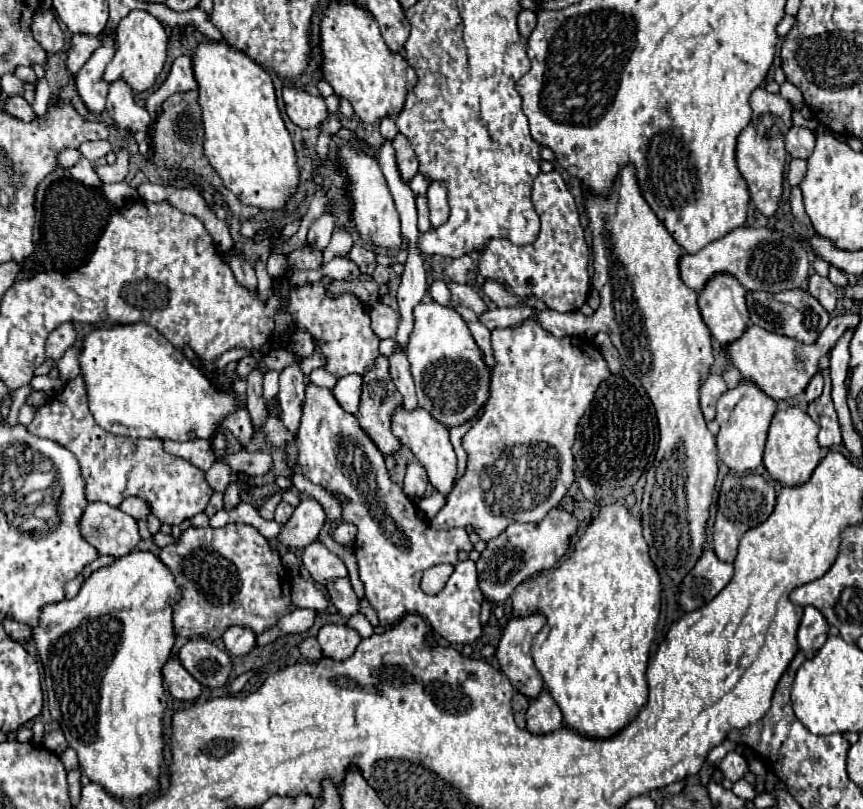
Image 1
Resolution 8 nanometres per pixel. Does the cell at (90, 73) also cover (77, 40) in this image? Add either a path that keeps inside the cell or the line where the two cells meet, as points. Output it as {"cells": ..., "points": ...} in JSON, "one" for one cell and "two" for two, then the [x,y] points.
{"cells":"two","points":[[75,78],[80,69],[88,62],[88,59],[92,57],[94,51],[101,45],[100,38]]}

